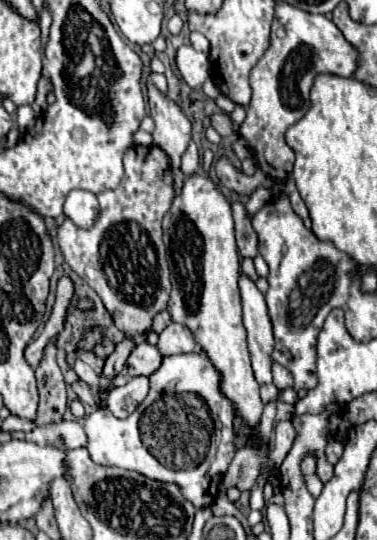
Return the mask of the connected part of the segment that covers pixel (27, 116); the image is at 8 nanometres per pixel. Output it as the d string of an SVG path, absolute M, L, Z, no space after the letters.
M20 106L16 114L18 114L18 128L20 128L22 134L34 126L36 116L34 116L34 112L32 112L30 106Z

